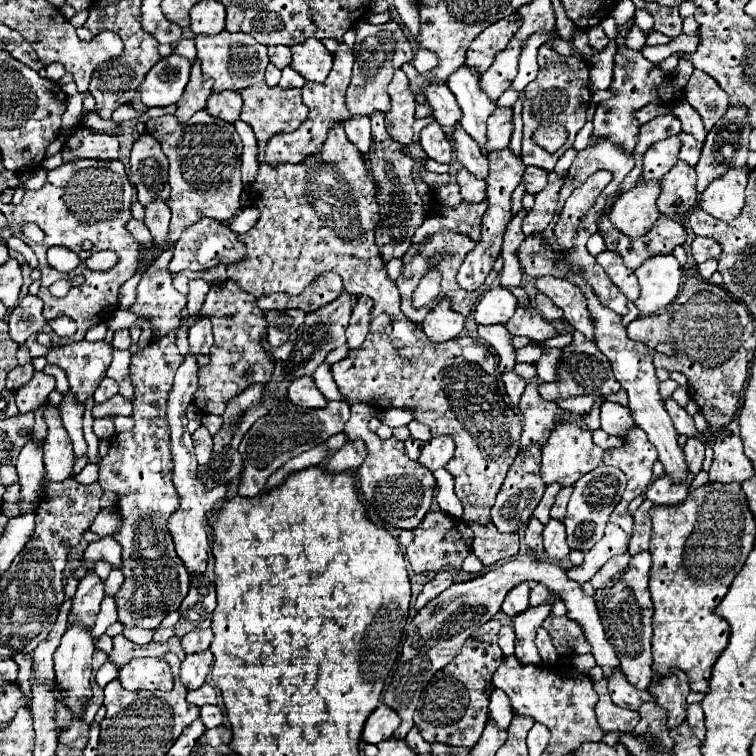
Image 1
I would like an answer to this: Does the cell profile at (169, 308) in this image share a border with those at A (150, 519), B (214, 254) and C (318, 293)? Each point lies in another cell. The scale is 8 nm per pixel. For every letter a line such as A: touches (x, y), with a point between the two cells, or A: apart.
A: touches (164, 335)
B: touches (169, 262)
C: apart

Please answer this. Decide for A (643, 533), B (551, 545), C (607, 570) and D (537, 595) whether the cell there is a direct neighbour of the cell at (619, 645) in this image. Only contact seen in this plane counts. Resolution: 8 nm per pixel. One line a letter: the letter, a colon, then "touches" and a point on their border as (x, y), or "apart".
A: touches (640, 551)
B: apart
C: touches (615, 574)
D: apart

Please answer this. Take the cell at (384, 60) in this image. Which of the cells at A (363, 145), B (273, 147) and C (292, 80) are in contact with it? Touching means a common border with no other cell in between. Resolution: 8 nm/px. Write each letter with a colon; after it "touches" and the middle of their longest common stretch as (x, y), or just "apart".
A: touches (361, 114)
B: touches (349, 82)
C: apart

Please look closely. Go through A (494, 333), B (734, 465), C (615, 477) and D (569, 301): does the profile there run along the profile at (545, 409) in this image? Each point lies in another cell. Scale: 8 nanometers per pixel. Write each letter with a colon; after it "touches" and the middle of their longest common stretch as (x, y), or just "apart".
A: apart
B: apart
C: apart
D: apart

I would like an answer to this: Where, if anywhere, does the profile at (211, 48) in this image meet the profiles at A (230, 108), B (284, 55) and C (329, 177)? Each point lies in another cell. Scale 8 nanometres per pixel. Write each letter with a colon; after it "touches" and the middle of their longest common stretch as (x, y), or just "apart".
A: touches (225, 90)
B: touches (267, 54)
C: touches (251, 85)

